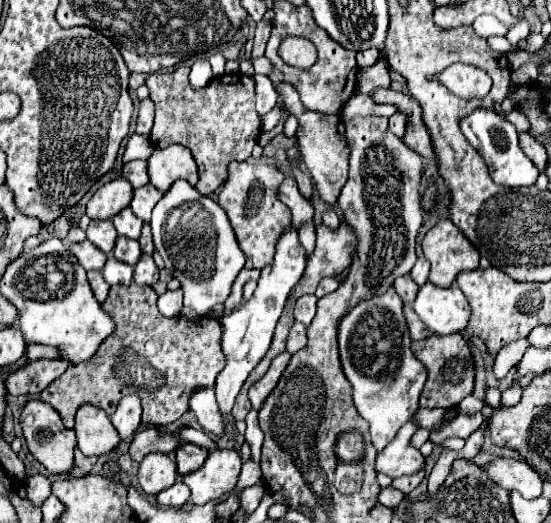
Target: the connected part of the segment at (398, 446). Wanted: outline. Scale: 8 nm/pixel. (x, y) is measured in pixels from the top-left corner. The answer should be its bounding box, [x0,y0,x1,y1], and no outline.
[376,419,426,479]

